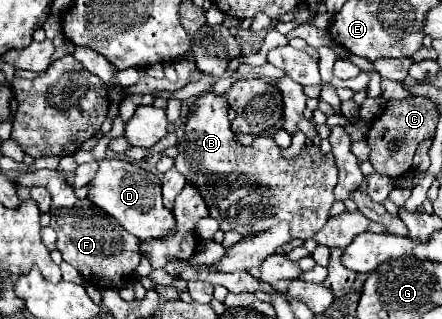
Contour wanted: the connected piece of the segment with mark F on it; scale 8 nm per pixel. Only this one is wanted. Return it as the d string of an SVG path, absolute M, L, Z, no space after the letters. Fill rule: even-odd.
M41 169L37 173L21 175L17 185L45 185L51 193L51 227L57 233L57 249L61 251L63 259L79 269L83 279L95 287L115 287L121 289L133 275L135 267L141 261L139 255L139 241L121 229L121 225L109 217L103 209L87 201L77 203L74 189L69 185L59 171ZM73 209L73 211L61 211Z

